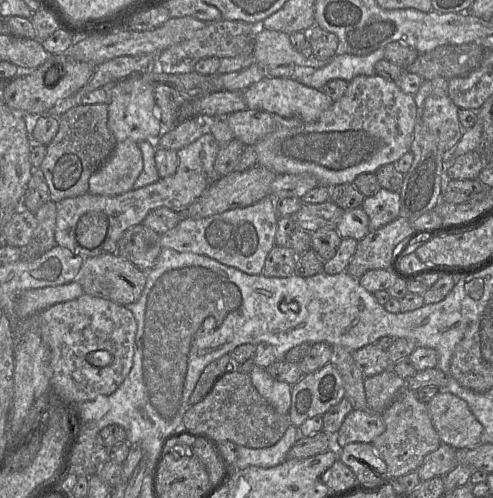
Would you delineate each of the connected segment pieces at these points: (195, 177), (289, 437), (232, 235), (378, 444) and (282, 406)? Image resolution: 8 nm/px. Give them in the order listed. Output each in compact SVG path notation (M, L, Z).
M206 130L196 141L177 151L178 168L172 176L160 178L151 185L132 189L121 195L104 196L88 192L56 203L57 245L84 258L117 254L118 242L123 234L130 228L142 224L152 210L166 207L184 215L187 208L218 179L214 163L220 148L213 134Z
M290 425L281 439L266 448L249 448L238 445L238 457L234 464L229 464L232 475L235 470L248 466L269 468L282 463L288 457L288 451L300 437L299 427Z
M265 197L253 205L230 209L207 218L183 217L176 227L161 235L161 245L163 249L205 255L247 274L259 275L268 253L275 246L278 219L275 200Z
M405 387L381 415L385 423L385 431L373 440L372 445L386 463L388 476L392 477L392 481L417 470L425 456L442 444L433 426L427 405L417 398L416 391Z
M254 365L249 373L259 394L280 414L287 414L291 405L292 385L275 380L265 368Z

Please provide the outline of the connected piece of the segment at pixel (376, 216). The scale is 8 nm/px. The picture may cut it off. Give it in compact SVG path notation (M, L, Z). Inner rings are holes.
M384 188L365 197L361 208L369 217L369 232L379 229L400 216L400 193Z

